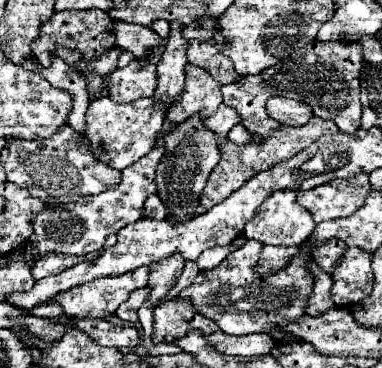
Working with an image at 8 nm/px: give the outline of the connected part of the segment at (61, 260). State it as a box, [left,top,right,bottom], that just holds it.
[32,254,90,280]

